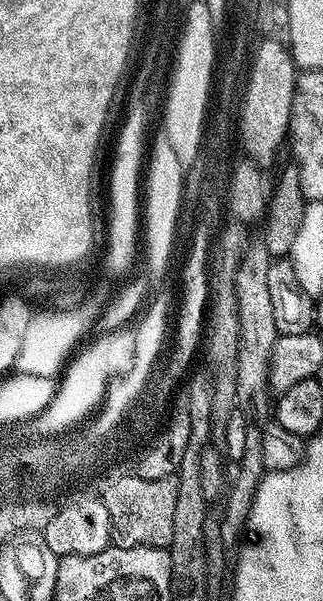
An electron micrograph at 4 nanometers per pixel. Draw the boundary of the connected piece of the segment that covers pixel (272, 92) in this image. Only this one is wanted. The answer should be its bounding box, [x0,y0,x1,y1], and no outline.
[243,42,296,166]

